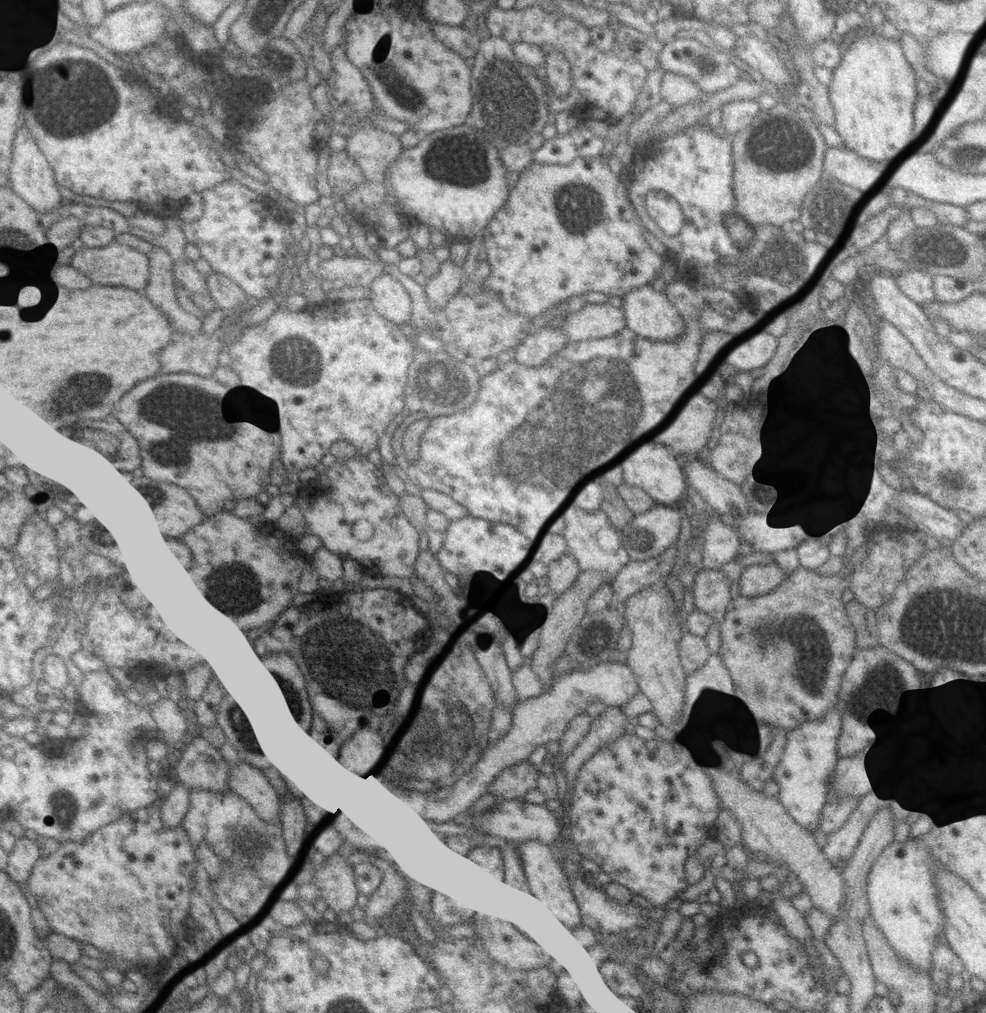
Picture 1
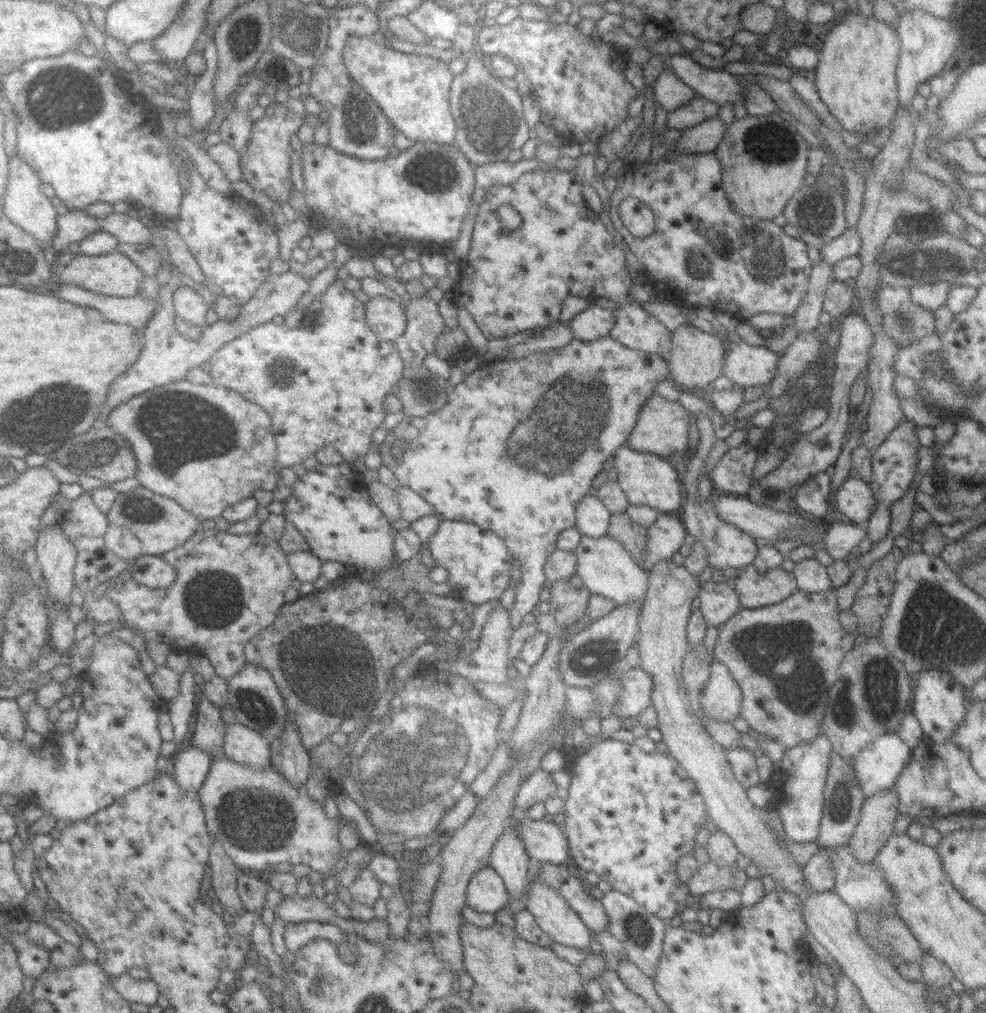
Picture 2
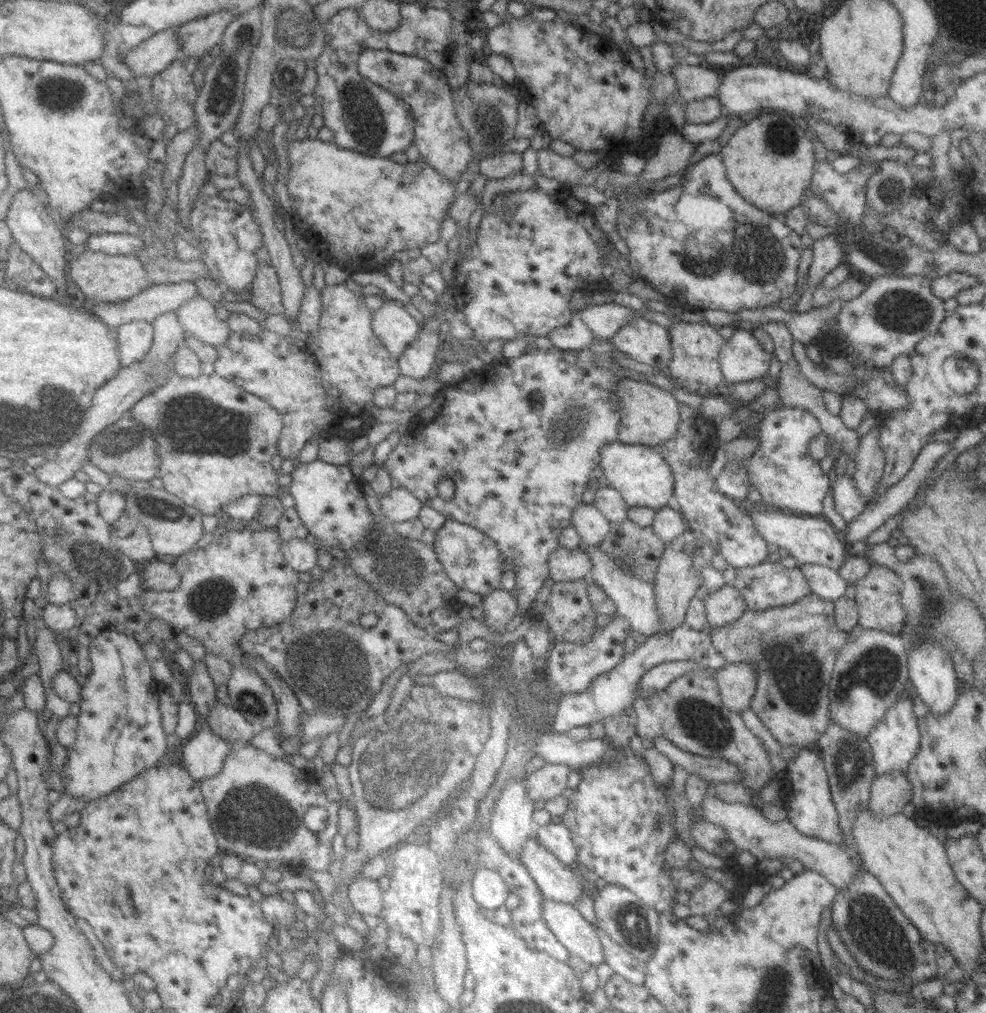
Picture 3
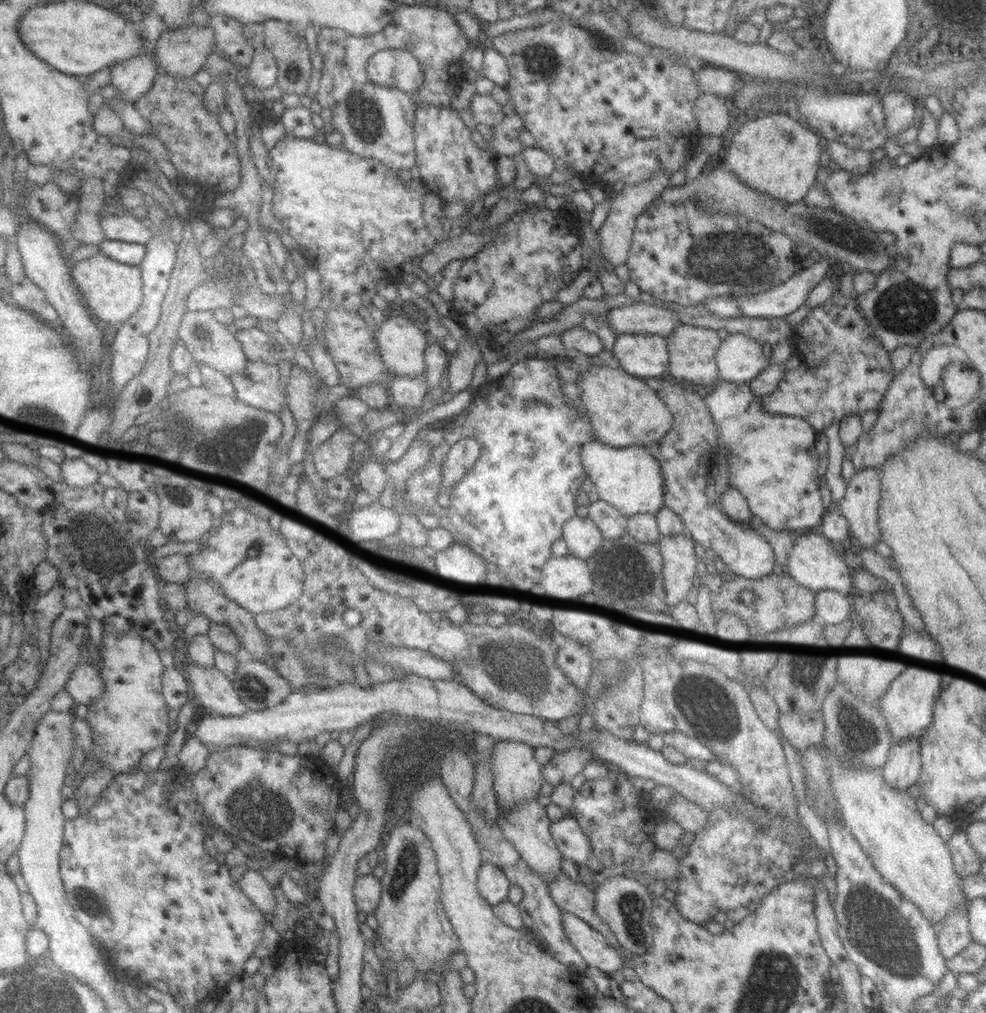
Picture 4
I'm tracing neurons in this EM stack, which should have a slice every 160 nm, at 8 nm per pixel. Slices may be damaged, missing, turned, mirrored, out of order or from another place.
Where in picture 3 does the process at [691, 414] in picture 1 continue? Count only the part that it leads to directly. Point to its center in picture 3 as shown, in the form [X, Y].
[650, 416]

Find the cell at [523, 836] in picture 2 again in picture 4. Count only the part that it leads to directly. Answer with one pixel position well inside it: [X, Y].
[573, 844]

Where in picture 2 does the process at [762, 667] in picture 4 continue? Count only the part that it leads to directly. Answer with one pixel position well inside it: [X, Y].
[720, 700]

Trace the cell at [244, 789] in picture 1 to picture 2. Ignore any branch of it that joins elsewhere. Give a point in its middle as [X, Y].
[243, 744]

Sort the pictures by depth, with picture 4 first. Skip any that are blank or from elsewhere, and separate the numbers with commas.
4, 3, 2, 1

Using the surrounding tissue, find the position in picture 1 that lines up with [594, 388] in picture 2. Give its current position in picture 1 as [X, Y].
[615, 387]

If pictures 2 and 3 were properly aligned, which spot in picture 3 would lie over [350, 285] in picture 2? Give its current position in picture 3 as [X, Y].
[350, 285]

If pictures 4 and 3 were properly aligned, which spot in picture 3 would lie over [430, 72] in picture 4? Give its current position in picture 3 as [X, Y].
[431, 69]

